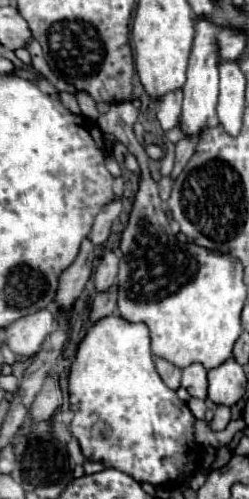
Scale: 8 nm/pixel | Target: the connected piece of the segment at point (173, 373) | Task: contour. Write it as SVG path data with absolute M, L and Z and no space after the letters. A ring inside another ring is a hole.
M155 358L155 366L157 366L157 372L159 376L163 378L163 382L171 388L171 390L177 390L179 388L179 380L181 380L181 368L173 366L171 362L163 360L163 358Z

